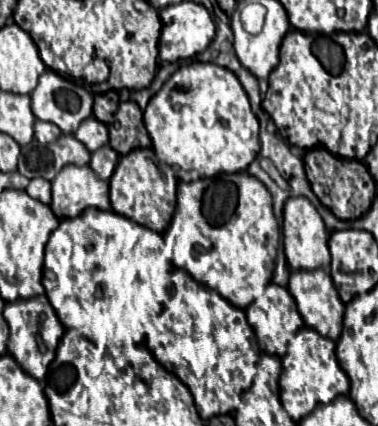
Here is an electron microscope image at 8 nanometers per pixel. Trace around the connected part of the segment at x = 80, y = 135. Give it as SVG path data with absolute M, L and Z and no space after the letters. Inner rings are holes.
M88 117L86 121L82 121L82 125L74 133L74 137L78 141L82 141L88 151L96 151L98 147L108 143L108 129L96 117Z

